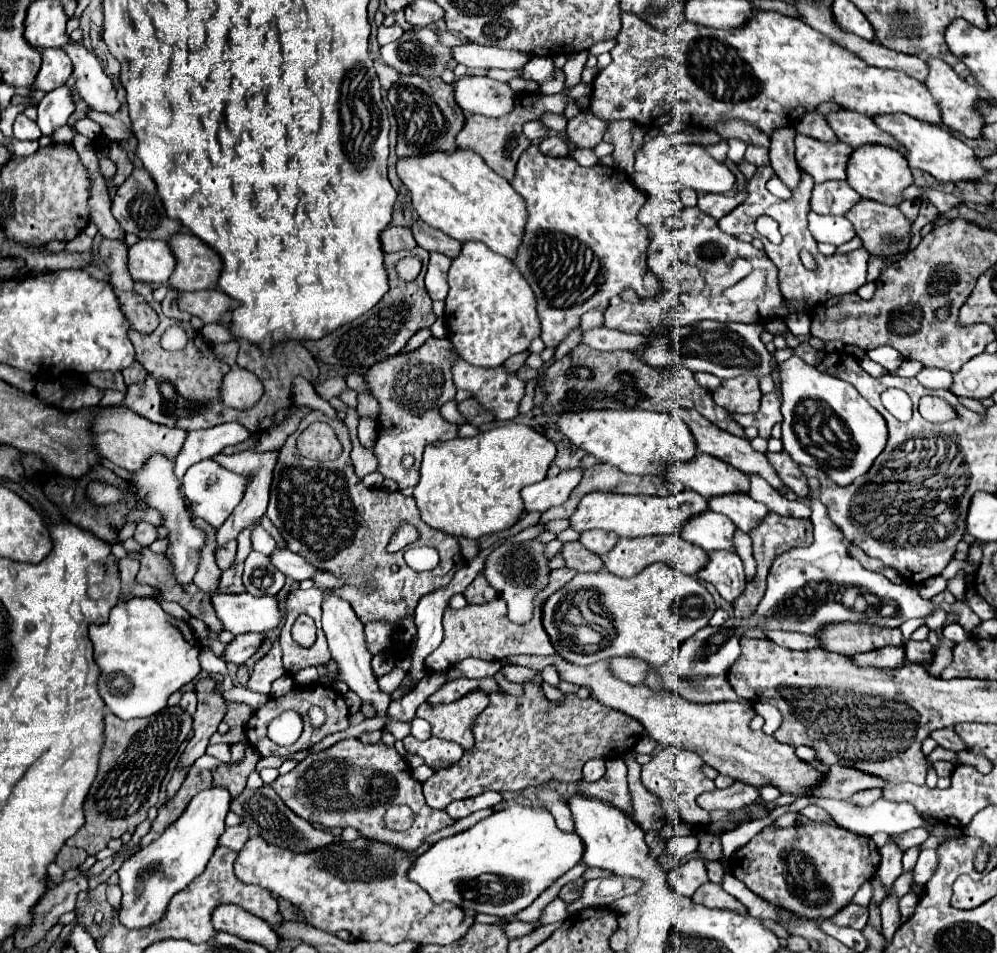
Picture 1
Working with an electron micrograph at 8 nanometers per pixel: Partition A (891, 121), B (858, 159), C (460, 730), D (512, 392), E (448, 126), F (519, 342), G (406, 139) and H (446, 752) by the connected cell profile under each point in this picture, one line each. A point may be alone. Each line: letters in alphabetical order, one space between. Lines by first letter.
A
B
C
D
E G
F
H

